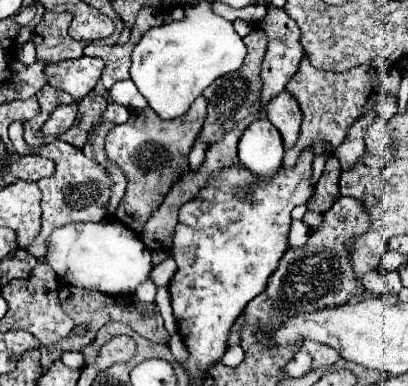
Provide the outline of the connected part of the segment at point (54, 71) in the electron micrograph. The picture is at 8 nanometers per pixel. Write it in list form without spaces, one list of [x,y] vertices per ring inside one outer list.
[[[82,56],[78,60],[64,60],[50,64],[46,74],[48,74],[48,84],[58,86],[60,90],[72,94],[74,102],[70,106],[76,106],[78,100],[82,100],[88,92],[94,90],[100,74],[102,74],[104,62],[100,58],[88,58]]]

